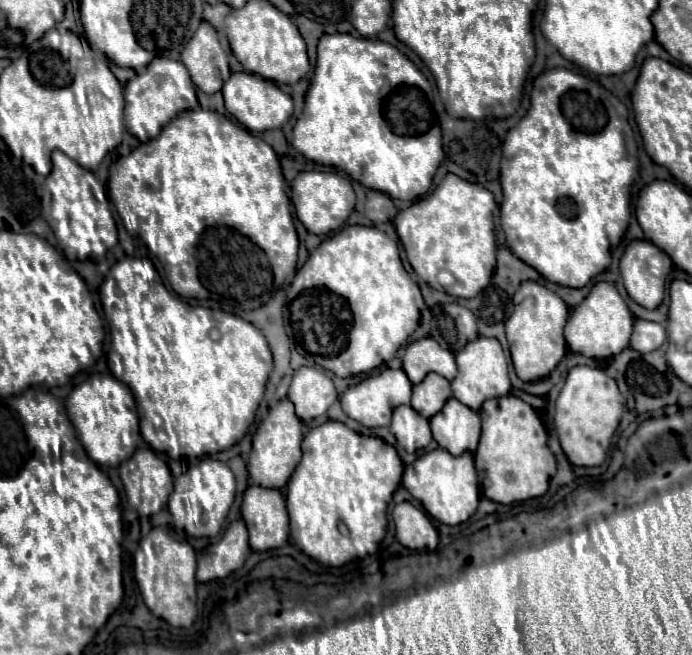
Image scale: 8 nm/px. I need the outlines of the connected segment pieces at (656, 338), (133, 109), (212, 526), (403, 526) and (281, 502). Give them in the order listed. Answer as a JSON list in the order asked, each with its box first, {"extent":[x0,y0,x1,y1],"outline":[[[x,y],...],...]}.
[{"extent":[631,319,667,353],"outline":[[[635,319],[635,327],[633,327],[633,337],[631,337],[631,349],[639,351],[639,353],[649,353],[659,349],[667,339],[665,327],[653,321],[643,321],[643,319]]]},{"extent":[125,57,199,143],"outline":[[[155,57],[155,61],[147,65],[145,73],[133,77],[125,85],[125,125],[127,131],[141,143],[155,139],[165,123],[169,123],[175,115],[189,109],[199,109],[199,101],[195,95],[195,85],[187,73],[187,67],[181,61]]]},{"extent":[167,458,235,538],"outline":[[[204,458],[198,464],[191,465],[185,473],[175,479],[174,490],[171,495],[177,491],[179,485],[187,485],[185,487],[185,497],[191,503],[189,513],[193,515],[193,519],[197,519],[197,513],[199,513],[199,523],[187,523],[185,499],[171,499],[167,509],[173,515],[175,529],[196,538],[211,538],[219,535],[227,517],[227,511],[229,511],[229,507],[231,507],[231,503],[235,499],[235,477],[233,477],[231,469],[221,461]]]},{"extent":[393,501,439,549],"outline":[[[409,501],[395,505],[393,509],[395,535],[407,549],[435,549],[439,535],[429,521],[427,513],[411,505]]]},{"extent":[241,485,289,551],"outline":[[[249,485],[241,503],[241,517],[247,525],[253,551],[269,551],[287,543],[289,517],[285,499],[277,489]]]}]

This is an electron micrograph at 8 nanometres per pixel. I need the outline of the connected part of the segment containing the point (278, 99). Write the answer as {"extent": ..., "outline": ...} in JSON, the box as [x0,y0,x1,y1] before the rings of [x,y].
{"extent":[221,73,293,133],"outline":[[[231,73],[231,77],[223,83],[221,89],[225,97],[225,109],[249,131],[261,133],[267,129],[277,129],[289,121],[293,115],[293,99],[285,95],[275,83],[253,75],[253,73]]]}

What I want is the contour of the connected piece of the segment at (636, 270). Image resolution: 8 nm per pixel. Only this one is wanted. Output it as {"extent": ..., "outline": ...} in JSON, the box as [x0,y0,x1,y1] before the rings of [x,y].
{"extent":[619,239,671,309],"outline":[[[641,239],[641,241],[633,241],[627,247],[627,251],[623,253],[621,263],[619,263],[621,277],[623,277],[623,283],[625,283],[629,297],[645,309],[655,309],[663,301],[665,277],[671,269],[665,265],[663,273],[659,277],[651,275],[649,259],[653,255],[667,259],[667,255],[661,249],[657,249],[655,245],[651,245],[651,241]]]}

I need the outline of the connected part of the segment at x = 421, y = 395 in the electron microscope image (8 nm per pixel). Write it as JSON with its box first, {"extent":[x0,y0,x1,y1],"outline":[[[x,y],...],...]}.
{"extent":[411,373,453,419],"outline":[[[429,373],[419,385],[413,387],[411,407],[417,413],[423,413],[423,417],[431,419],[435,413],[439,413],[439,409],[443,409],[451,395],[453,393],[449,381],[445,377],[439,377],[437,373]]]}

